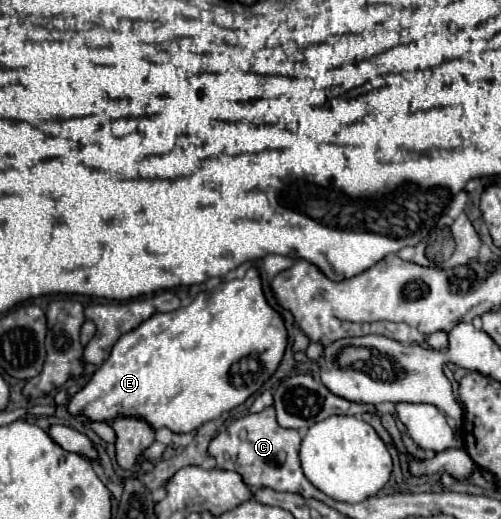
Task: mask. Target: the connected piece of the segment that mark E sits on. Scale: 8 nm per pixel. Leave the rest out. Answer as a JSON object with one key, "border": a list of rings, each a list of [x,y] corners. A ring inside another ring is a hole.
{"border":[[[253,266],[247,270],[247,274],[243,278],[235,278],[231,280],[231,284],[223,284],[221,288],[217,290],[211,290],[211,296],[209,292],[199,292],[197,298],[185,306],[185,308],[179,308],[179,310],[173,310],[169,314],[153,314],[149,320],[145,320],[141,326],[137,326],[133,332],[127,332],[125,336],[121,336],[121,340],[117,340],[117,344],[113,346],[113,352],[109,356],[109,360],[93,374],[91,382],[81,390],[77,392],[71,400],[69,400],[69,406],[67,410],[71,414],[85,414],[89,416],[91,420],[109,420],[113,416],[121,416],[121,412],[129,412],[129,416],[145,416],[145,420],[149,420],[149,424],[153,424],[153,428],[163,428],[167,426],[169,430],[173,432],[191,432],[195,428],[199,428],[201,424],[209,422],[209,420],[215,420],[219,418],[223,412],[229,412],[233,408],[237,408],[239,404],[243,404],[251,394],[255,394],[271,376],[273,372],[277,370],[279,362],[283,360],[283,354],[285,354],[285,348],[287,348],[287,328],[285,328],[285,320],[283,316],[273,310],[263,294],[263,288],[261,288],[261,274],[259,270]],[[239,360],[241,364],[241,372],[239,374],[231,374],[231,366]]]}

